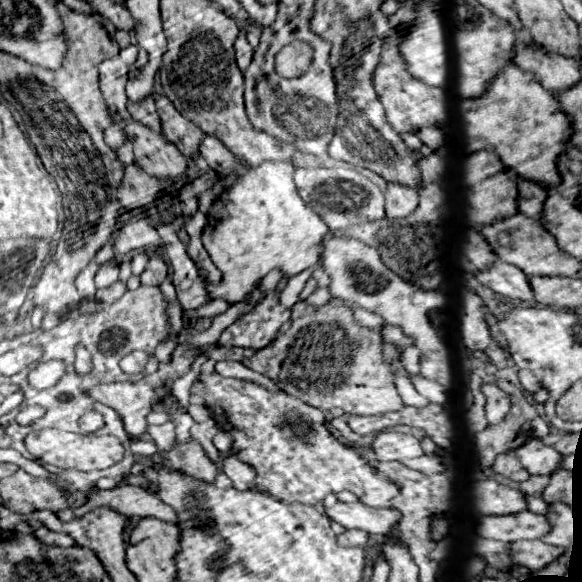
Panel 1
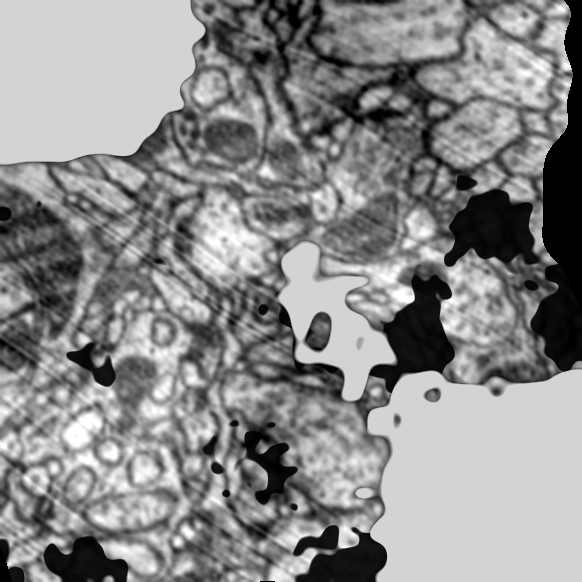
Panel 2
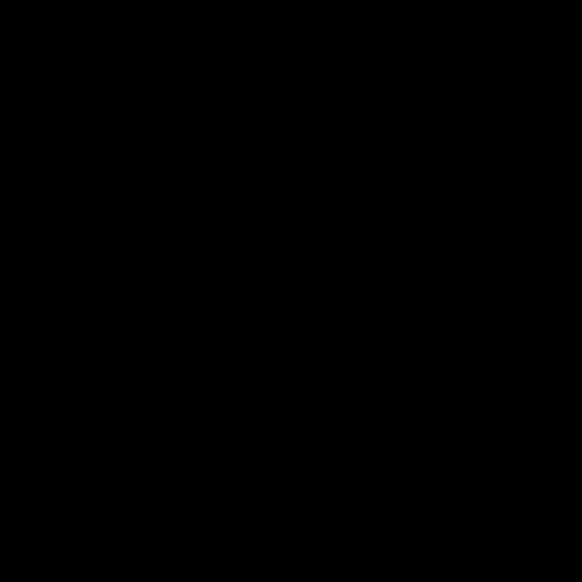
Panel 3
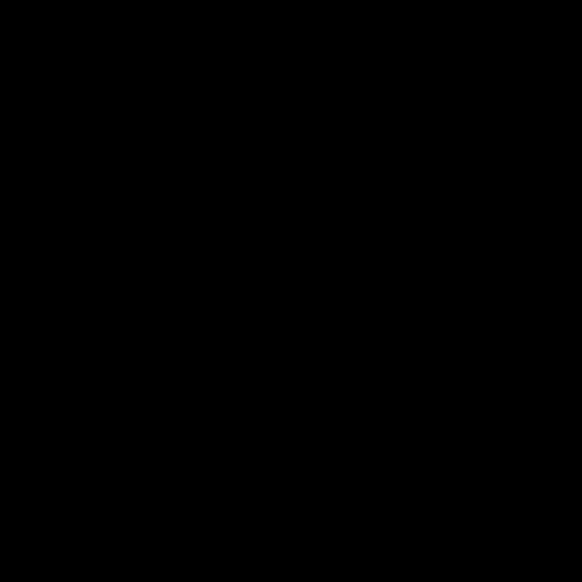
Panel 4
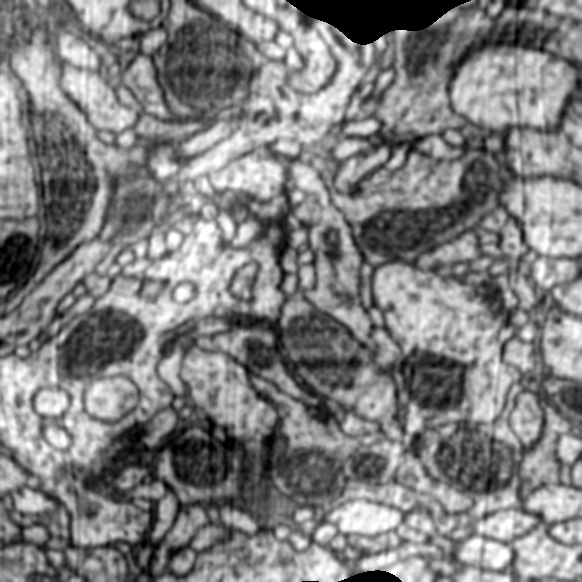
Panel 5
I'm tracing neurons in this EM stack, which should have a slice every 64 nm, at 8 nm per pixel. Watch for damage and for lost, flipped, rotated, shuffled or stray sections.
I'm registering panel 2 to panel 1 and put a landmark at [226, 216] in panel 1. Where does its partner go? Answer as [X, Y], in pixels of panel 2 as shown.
[190, 235]

